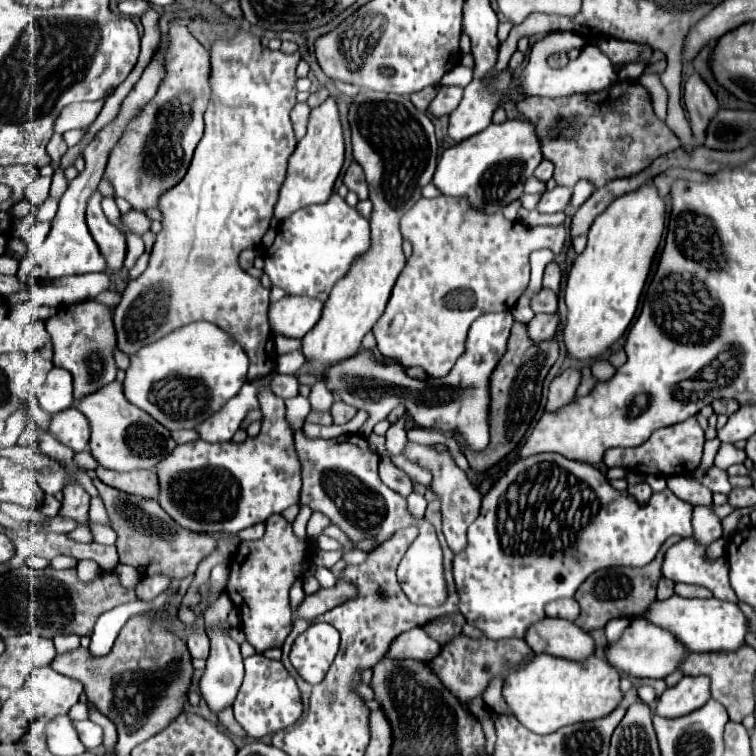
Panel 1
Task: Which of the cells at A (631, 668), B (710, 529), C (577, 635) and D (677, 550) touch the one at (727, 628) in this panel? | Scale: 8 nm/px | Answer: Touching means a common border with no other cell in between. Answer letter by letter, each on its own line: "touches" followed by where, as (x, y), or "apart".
A: touches (665, 629)
B: apart
C: apart
D: touches (724, 600)

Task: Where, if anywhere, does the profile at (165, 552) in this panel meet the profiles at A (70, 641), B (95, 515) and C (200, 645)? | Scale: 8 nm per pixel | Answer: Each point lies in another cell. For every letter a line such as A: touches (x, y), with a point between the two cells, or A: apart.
A: apart
B: touches (105, 509)
C: apart

